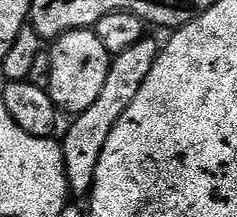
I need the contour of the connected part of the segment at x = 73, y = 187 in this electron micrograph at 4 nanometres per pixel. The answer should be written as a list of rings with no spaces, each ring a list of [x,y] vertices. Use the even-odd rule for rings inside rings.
[[[147,35],[141,43],[133,43],[129,51],[114,54],[101,95],[97,95],[93,107],[89,107],[72,120],[75,122],[68,127],[67,134],[61,137],[67,188],[74,196],[76,193],[77,196],[86,198],[90,194],[97,175],[97,163],[101,163],[101,151],[105,151],[105,142],[109,139],[109,131],[117,127],[117,119],[121,119],[129,103],[137,99],[137,91],[141,91],[145,79],[149,79],[149,71],[153,71],[153,63],[157,63],[160,48],[160,42],[155,42],[151,35]]]

